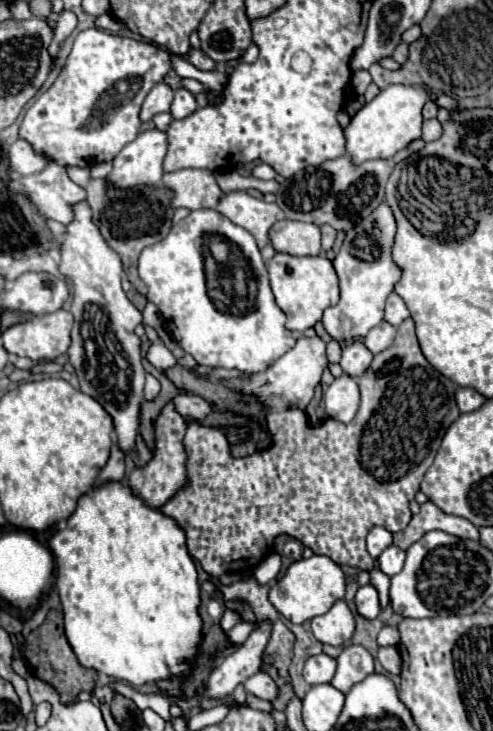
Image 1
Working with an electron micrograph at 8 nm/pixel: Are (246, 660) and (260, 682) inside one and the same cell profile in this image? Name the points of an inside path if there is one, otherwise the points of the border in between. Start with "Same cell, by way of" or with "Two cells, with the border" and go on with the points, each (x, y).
Two cells, with the border (243, 684), (244, 682), (246, 682), (248, 678), (250, 678), (251, 675), (254, 675), (256, 674), (256, 672), (261, 671)

